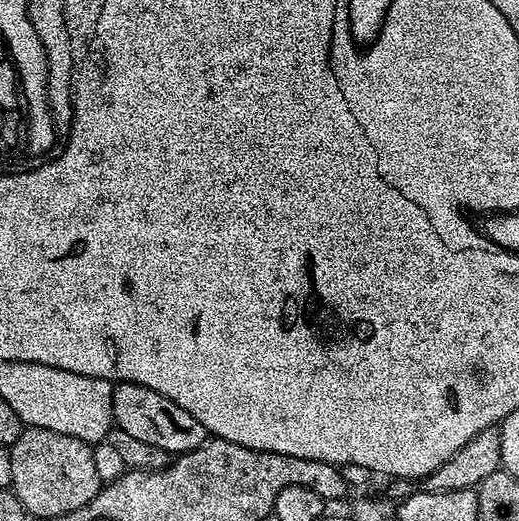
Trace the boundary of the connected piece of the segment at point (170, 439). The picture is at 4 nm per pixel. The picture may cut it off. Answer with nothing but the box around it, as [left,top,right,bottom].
[113,381,209,455]

